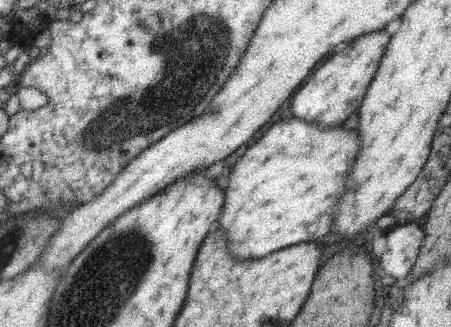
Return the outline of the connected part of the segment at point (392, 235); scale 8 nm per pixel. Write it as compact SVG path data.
M411 221L397 224L383 235L386 238L385 247L378 263L382 266L384 274L402 283L415 264L424 229Z

